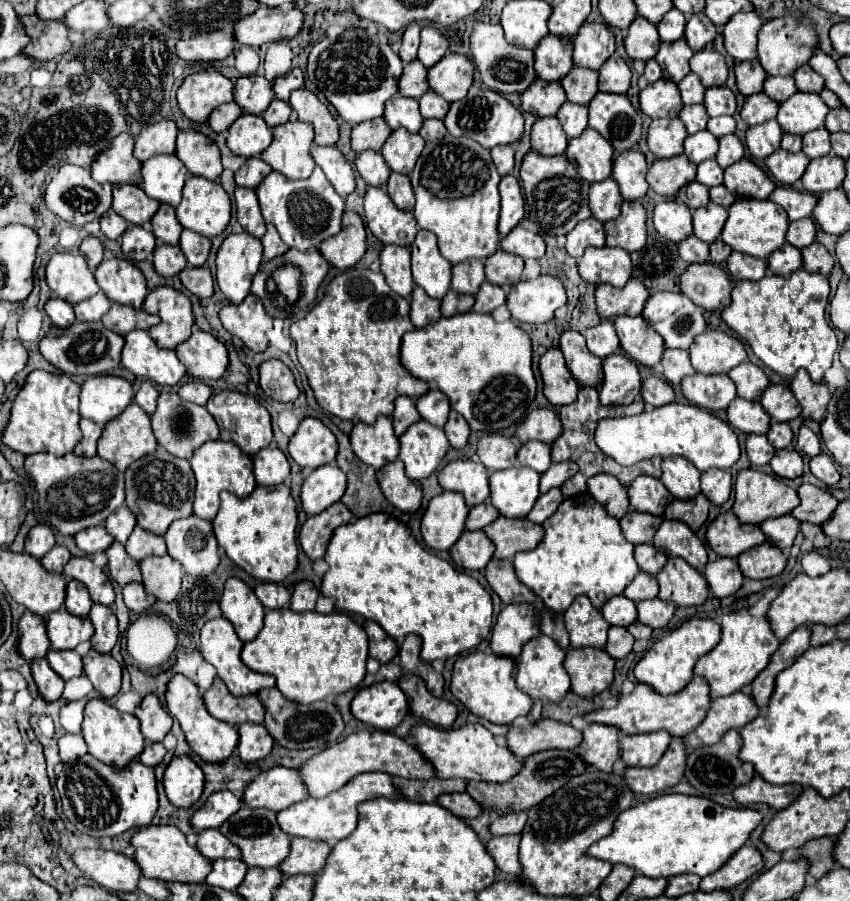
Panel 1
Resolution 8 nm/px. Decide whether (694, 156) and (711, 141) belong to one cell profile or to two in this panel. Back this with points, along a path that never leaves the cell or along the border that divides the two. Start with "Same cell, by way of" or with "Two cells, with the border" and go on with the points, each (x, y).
Same cell, by way of (699, 152)

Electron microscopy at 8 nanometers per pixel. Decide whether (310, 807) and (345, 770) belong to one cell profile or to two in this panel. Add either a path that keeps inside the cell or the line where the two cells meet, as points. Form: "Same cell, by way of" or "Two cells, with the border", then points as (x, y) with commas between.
Two cells, with the border (310, 795), (315, 798), (322, 798), (331, 792), (336, 792), (349, 782), (351, 778), (357, 776), (357, 774), (384, 772), (394, 777)

